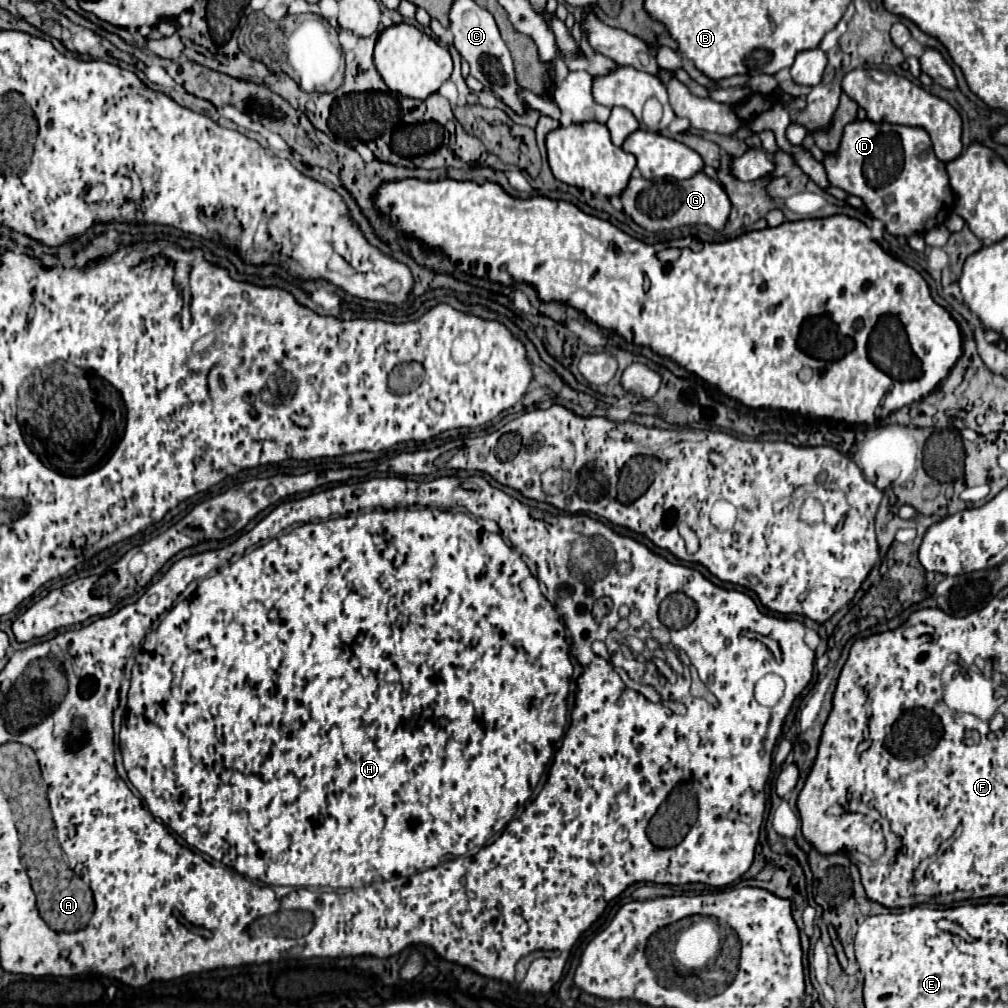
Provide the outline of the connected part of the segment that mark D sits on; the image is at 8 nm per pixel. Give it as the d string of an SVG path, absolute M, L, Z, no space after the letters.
M869 118L853 120L843 128L837 152L825 154L823 166L831 186L859 196L867 210L895 236L925 234L943 224L955 206L945 162L937 160L929 134L923 128L877 124Z

